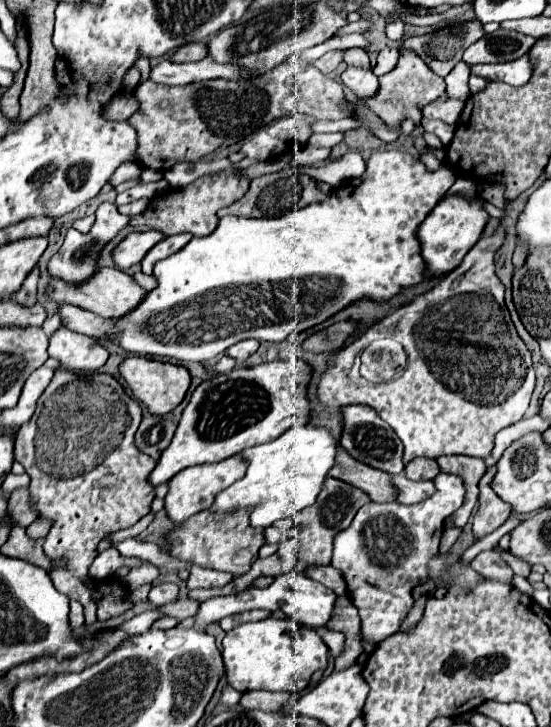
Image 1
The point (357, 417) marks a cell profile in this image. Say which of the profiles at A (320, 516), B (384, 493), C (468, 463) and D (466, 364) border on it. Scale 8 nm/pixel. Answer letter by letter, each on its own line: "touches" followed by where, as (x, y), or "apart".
A: apart
B: touches (362, 461)
C: apart
D: touches (383, 420)

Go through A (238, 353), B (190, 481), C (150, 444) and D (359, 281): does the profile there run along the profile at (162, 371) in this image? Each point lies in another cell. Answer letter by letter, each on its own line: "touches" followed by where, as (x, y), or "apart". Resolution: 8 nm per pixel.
A: apart
B: apart
C: touches (158, 415)
D: touches (144, 354)

